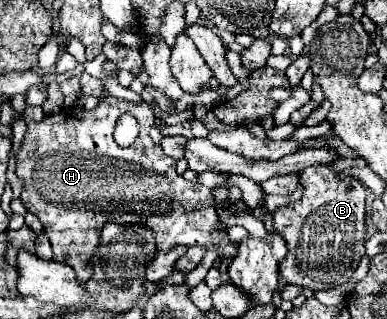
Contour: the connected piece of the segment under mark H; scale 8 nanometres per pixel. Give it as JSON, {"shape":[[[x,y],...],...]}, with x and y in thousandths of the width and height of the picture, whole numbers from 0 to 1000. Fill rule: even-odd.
{"shape":[[[289,301],[264,307],[248,345],[186,332],[150,357],[114,364],[109,382],[72,382],[72,408],[41,483],[41,552],[62,571],[52,627],[67,646],[67,658],[93,671],[114,702],[114,727],[140,784],[140,815],[186,834],[202,865],[202,884],[212,890],[222,890],[238,865],[238,809],[248,796],[248,777],[258,771],[258,727],[274,696],[346,702],[393,721],[398,765],[413,790],[434,790],[450,771],[558,771],[563,815],[599,815],[615,796],[610,759],[594,752],[584,708],[574,708],[568,696],[548,596],[522,583],[512,564],[475,564],[455,539],[455,502],[429,489],[419,464],[393,445],[382,420],[393,395],[398,351],[377,320],[341,326]],[[320,351],[336,351],[362,389],[362,426],[336,464],[310,464],[289,433],[295,395]],[[553,721],[568,721],[574,740],[553,746]]]}

